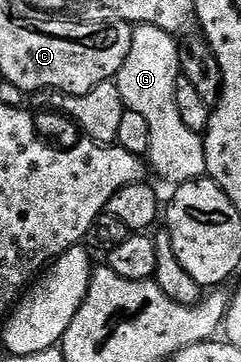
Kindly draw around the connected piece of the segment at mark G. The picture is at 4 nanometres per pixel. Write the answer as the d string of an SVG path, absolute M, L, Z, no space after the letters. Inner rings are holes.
M136 24L133 28L133 46L125 66L121 66L117 83L121 90L123 107L145 117L149 126L149 168L171 186L207 176L205 146L200 133L189 130L177 110L177 82L179 71L180 41L154 24ZM151 160L151 164L150 164Z

